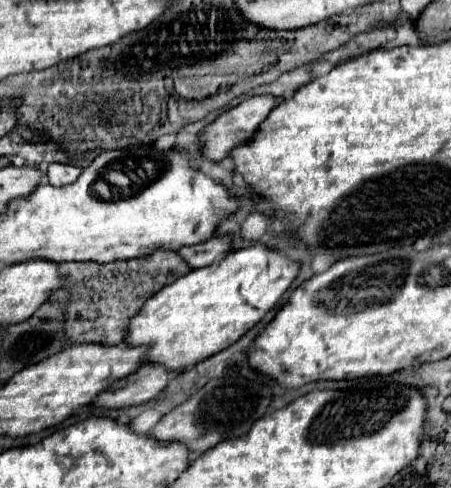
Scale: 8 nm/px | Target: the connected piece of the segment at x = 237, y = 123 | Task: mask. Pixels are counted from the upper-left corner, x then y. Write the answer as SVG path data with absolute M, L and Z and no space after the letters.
M271 94L249 96L249 98L247 98L247 100L243 100L239 106L235 106L235 108L227 110L227 112L225 112L225 114L221 114L219 118L215 118L215 122L211 122L211 124L205 128L203 136L201 136L201 142L203 142L203 154L205 154L205 158L219 162L219 160L227 158L227 156L229 156L229 152L231 152L233 148L237 148L237 146L241 146L241 144L249 142L249 140L257 134L259 124L261 124L261 122L269 116L269 112L271 112L271 110L273 110L279 102L281 102L281 98L271 96Z

